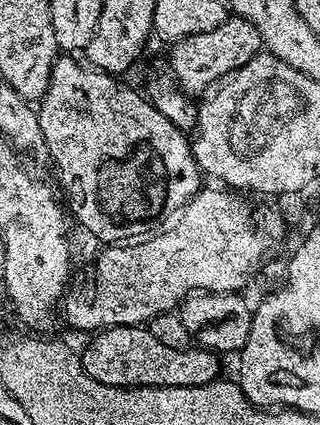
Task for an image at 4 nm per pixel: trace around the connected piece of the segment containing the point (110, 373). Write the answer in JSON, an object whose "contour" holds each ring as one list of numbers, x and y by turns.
{"contour":[[145,326,137,327,108,327,99,330,86,348,81,348,82,367,96,381,113,387,199,387,208,385,219,378,219,356,213,351,199,349,191,345,184,351,174,351,168,345,160,345,156,337]]}

